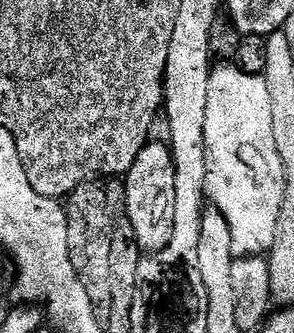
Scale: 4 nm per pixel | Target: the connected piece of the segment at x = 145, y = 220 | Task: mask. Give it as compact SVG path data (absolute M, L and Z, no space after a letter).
M158 139L144 147L133 167L125 174L129 223L133 223L135 241L140 250L147 253L161 251L173 239L173 203L177 199L177 190L173 188L174 174L171 150Z

